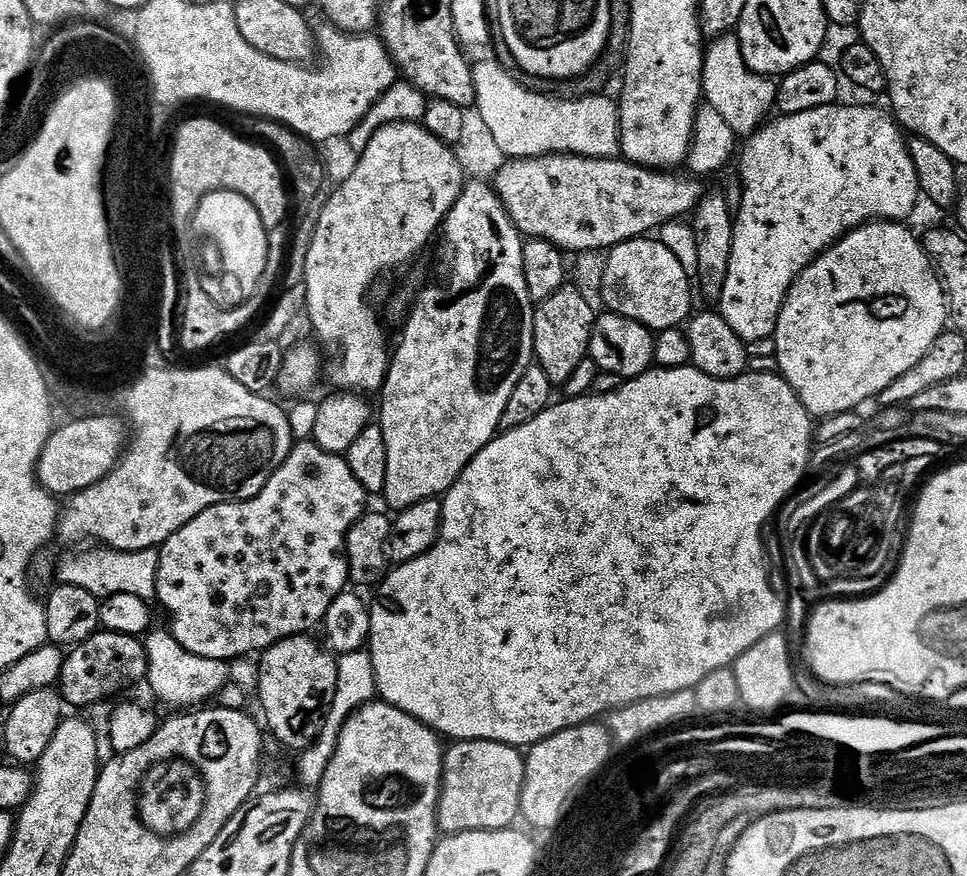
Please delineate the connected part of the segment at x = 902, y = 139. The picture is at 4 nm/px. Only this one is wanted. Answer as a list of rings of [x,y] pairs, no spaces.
[[[837,102],[777,115],[777,120],[769,119],[745,139],[749,140],[738,152],[744,197],[740,200],[740,209],[734,212],[729,266],[718,291],[719,314],[741,340],[765,341],[775,333],[784,297],[800,269],[835,244],[847,228],[875,218],[904,222],[915,210],[916,199],[919,201],[922,193],[908,153],[908,140],[901,125],[885,112],[880,108]]]

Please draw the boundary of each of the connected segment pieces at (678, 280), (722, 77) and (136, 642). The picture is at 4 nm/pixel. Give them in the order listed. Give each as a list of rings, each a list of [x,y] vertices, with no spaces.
[[[633,237],[613,245],[609,252],[599,285],[601,301],[609,311],[638,321],[654,332],[660,331],[668,318],[685,319],[691,313],[691,279],[678,258],[658,238]]]
[[[725,34],[713,39],[709,44],[712,45],[709,48],[707,45],[704,52],[703,95],[706,100],[708,96],[707,103],[722,114],[722,118],[731,126],[733,132],[751,133],[769,115],[768,107],[773,107],[777,85],[769,77],[753,72],[750,66],[746,66],[739,39],[735,35]]]
[[[97,630],[85,637],[64,657],[58,681],[58,692],[65,701],[72,704],[96,704],[107,696],[116,696],[123,688],[131,686],[135,680],[143,681],[146,676],[148,656],[144,653],[144,645],[135,635],[120,632]]]

